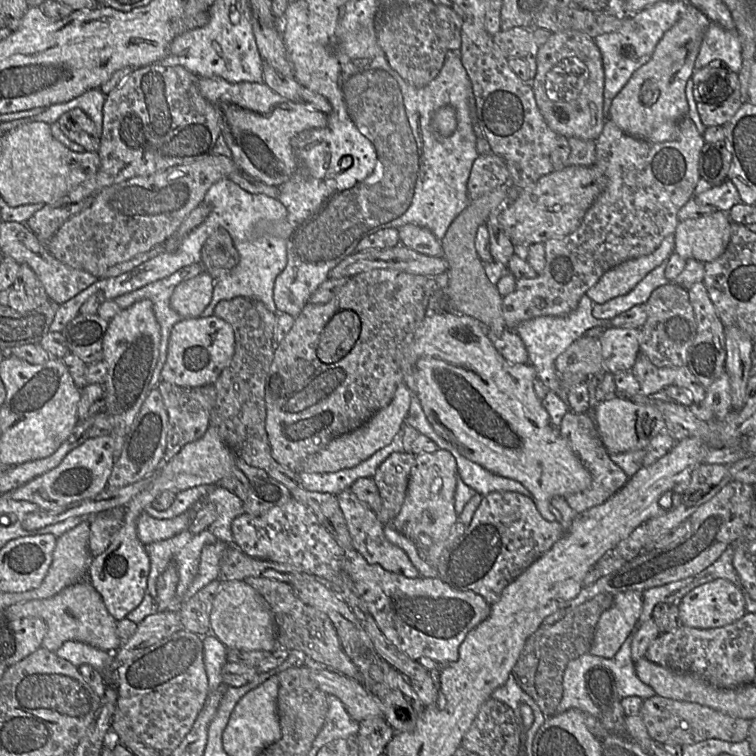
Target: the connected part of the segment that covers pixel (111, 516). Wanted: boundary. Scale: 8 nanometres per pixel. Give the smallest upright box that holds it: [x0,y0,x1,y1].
[88,508,125,557]

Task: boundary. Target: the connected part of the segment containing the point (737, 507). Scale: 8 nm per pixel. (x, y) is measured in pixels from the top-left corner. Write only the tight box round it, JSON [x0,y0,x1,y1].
[541,480,754,627]

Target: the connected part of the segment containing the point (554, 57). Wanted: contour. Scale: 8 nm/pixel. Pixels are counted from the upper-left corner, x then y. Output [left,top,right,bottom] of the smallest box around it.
[531,32,607,141]

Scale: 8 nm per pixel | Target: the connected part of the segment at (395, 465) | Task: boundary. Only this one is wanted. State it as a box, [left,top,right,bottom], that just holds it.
[373,452,415,525]

